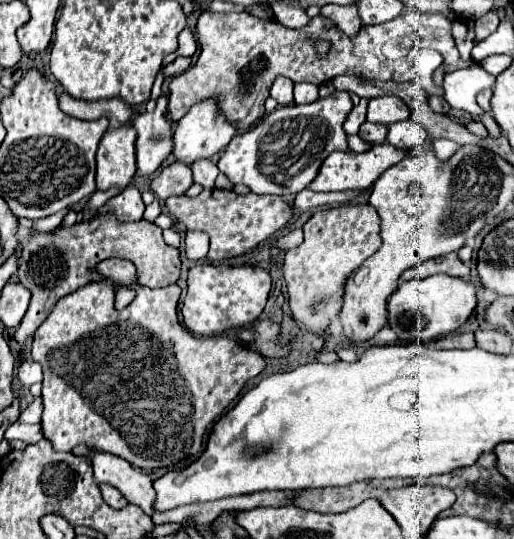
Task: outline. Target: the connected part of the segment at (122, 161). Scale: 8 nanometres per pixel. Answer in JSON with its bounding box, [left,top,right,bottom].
[97,125,135,189]

